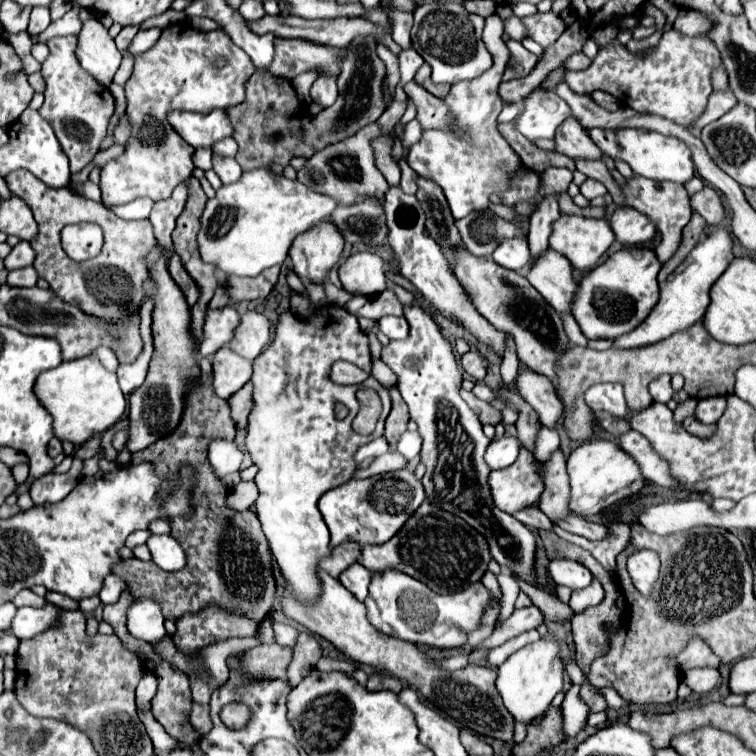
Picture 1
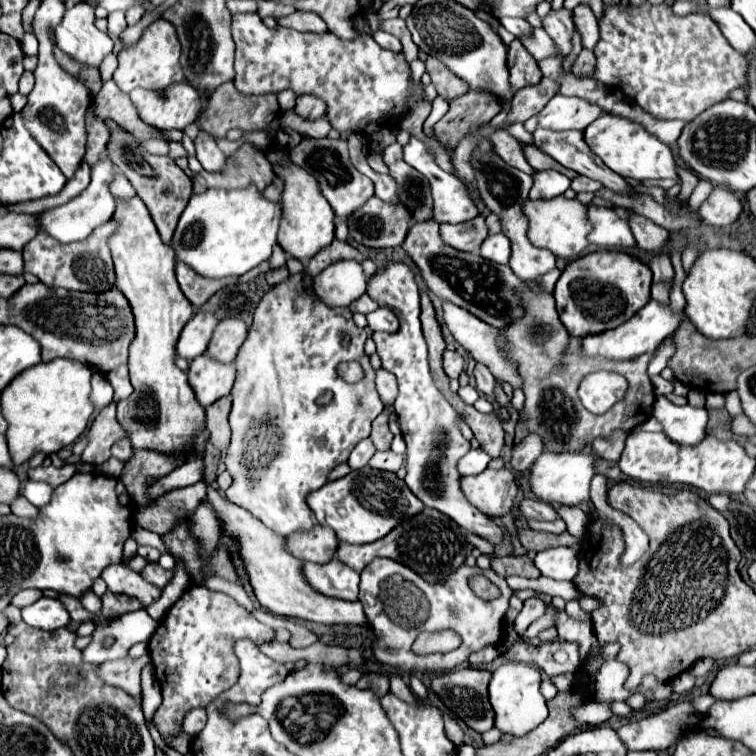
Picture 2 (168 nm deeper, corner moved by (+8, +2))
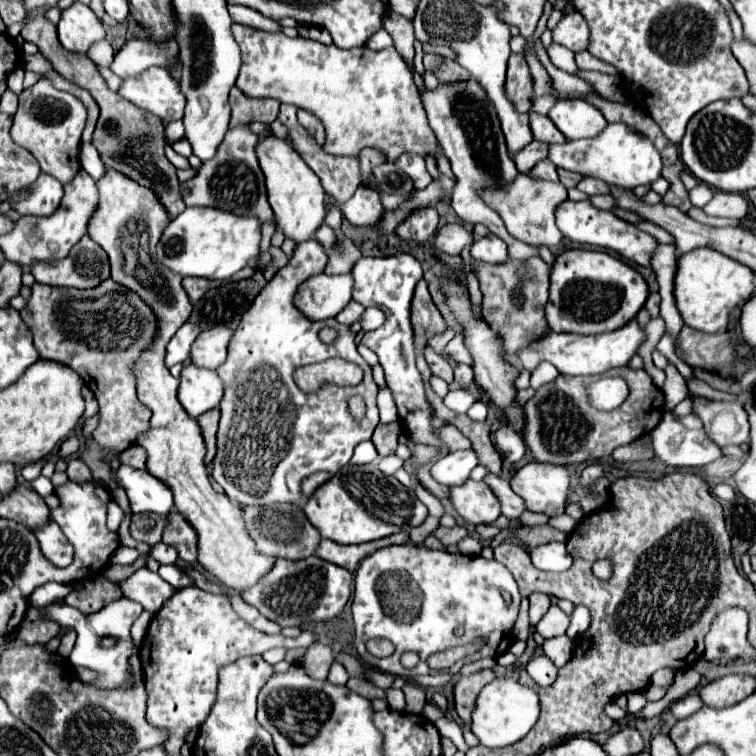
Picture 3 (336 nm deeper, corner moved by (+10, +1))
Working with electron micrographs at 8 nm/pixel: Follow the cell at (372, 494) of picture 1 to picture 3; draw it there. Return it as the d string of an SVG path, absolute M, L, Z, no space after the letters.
M374 463L346 465L320 485L304 505L304 513L324 539L340 545L366 543L400 531L418 527L428 517L428 509L414 491L406 489L396 477L384 475Z

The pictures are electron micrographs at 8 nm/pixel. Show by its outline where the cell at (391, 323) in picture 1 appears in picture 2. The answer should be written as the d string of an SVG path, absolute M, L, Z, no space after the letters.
M378 308L372 314L366 316L368 318L368 328L372 332L396 332L398 330L398 318L396 314L392 314L390 308Z

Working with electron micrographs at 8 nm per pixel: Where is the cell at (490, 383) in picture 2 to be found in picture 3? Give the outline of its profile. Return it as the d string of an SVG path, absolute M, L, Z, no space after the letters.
M456 335L452 341L448 341L448 345L444 347L442 355L448 355L450 359L454 359L458 363L468 363L470 365L470 353L466 351L466 347L462 343L462 335L460 337Z

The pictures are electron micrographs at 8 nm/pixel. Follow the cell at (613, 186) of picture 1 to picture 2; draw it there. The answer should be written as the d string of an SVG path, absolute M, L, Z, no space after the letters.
M630 210L630 218L628 218L628 224L630 224L630 230L636 238L636 244L642 248L642 250L648 250L648 252L658 252L666 240L668 240L668 232L660 226L656 226L652 220L636 214Z

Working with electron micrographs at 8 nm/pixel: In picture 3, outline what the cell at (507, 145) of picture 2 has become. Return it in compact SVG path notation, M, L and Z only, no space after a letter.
M532 141L530 145L526 145L522 151L518 151L514 155L514 163L516 163L518 171L530 173L538 161L548 157L548 149L550 149L550 145L542 143L542 141Z

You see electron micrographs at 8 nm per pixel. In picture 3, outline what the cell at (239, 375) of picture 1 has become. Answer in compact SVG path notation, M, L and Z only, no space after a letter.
M188 363L180 375L178 401L190 417L198 417L214 409L222 399L222 381L216 371Z

